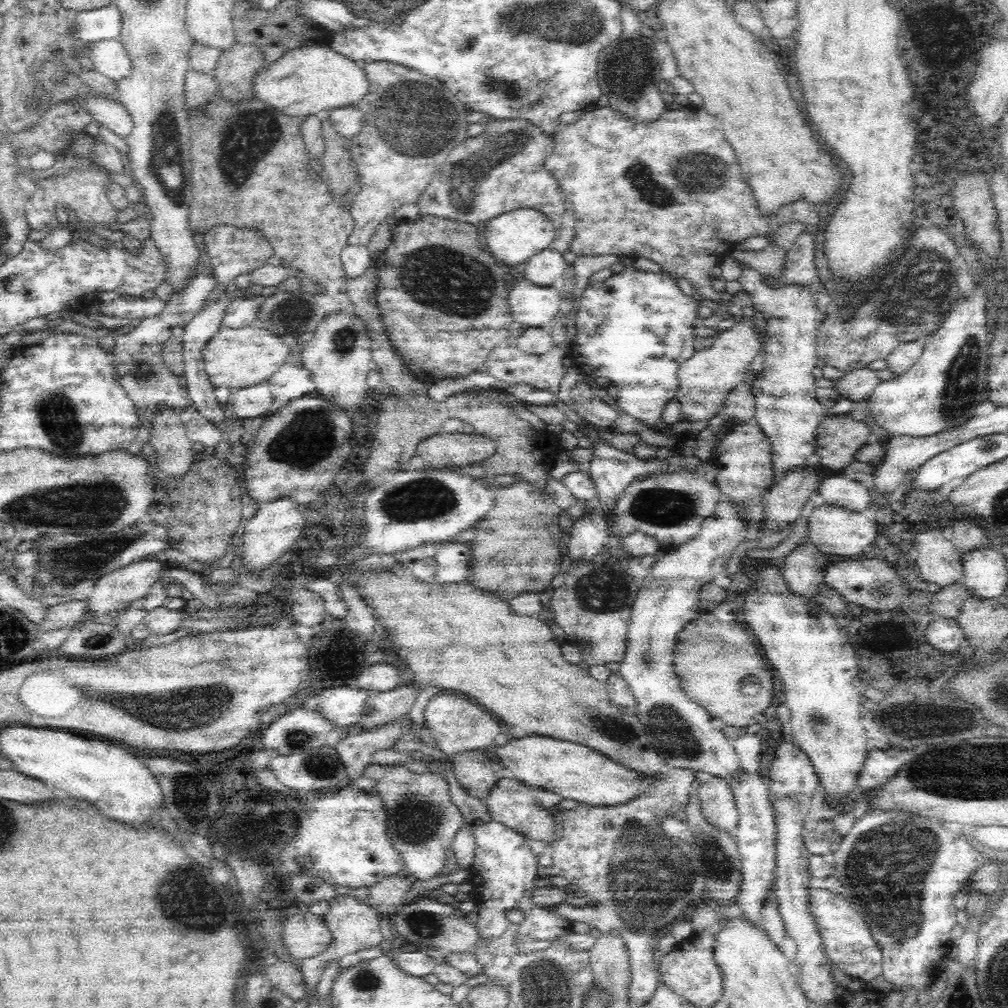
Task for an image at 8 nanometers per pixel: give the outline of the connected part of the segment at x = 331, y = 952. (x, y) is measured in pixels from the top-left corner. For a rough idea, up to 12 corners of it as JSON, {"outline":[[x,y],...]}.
{"outline":[[342,892],[322,917],[332,942],[297,962],[304,1001],[331,960],[384,945],[378,911]]}

